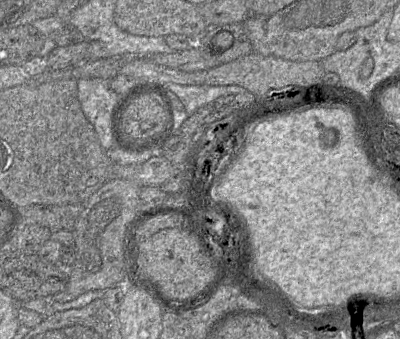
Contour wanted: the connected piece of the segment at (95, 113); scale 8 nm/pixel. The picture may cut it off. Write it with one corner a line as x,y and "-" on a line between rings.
81,78
78,80
78,99
81,109
85,117
93,125
99,142
106,151
114,145
114,139
117,136
115,130
115,113
120,98
121,94
118,95
111,89
109,79

